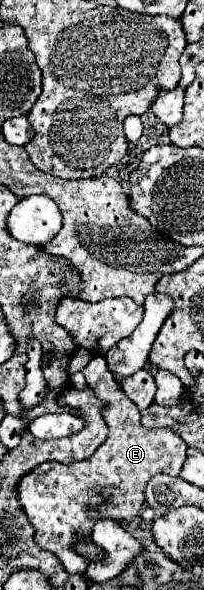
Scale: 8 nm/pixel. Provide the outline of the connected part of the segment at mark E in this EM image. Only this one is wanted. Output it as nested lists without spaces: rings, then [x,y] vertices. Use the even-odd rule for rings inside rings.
[[[95,355],[83,369],[87,387],[93,389],[95,397],[103,403],[103,419],[109,427],[107,439],[99,449],[81,463],[43,463],[33,475],[25,475],[19,481],[17,495],[23,511],[27,513],[31,525],[35,527],[35,539],[41,549],[47,549],[61,559],[67,573],[85,573],[89,561],[73,551],[73,545],[81,537],[91,537],[93,521],[89,521],[89,509],[97,509],[101,517],[111,519],[125,527],[131,523],[145,503],[145,485],[157,473],[177,477],[185,461],[187,445],[185,441],[169,431],[151,431],[141,425],[139,409],[125,393],[119,389],[113,373],[107,369],[103,355]]]

